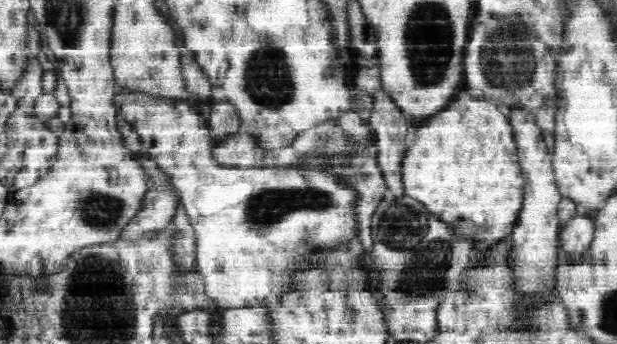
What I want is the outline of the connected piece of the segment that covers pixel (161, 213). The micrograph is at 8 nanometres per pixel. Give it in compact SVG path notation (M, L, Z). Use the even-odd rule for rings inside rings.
M143 158L141 162L150 176L149 192L145 194L143 210L127 225L121 238L137 238L145 234L145 230L166 226L172 222L181 202L181 195L171 176L153 160Z

